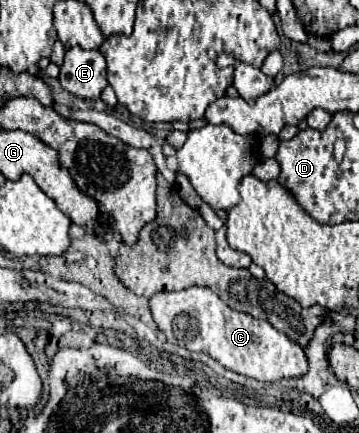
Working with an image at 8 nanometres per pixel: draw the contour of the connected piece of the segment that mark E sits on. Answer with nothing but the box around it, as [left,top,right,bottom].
[59,47,107,99]

